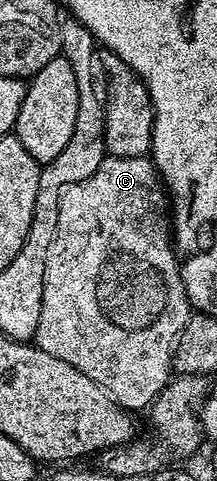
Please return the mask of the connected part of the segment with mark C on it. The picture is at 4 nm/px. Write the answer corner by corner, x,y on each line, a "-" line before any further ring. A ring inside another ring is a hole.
105,156
104,162
100,164
98,171
94,171
94,175
90,175
90,179
82,179
82,183
70,183
60,192
58,231
54,235
54,243
50,243
50,255
46,255
46,275
42,283
42,315
39,316
38,331
34,338
36,348
46,351
46,355
54,355
54,359
62,359
62,363
70,363
70,367
78,367
78,371
82,371
86,379
94,379
94,383
105,389
123,409
147,410
173,376
172,356
189,316
188,296
174,248
170,205
156,166
148,157

